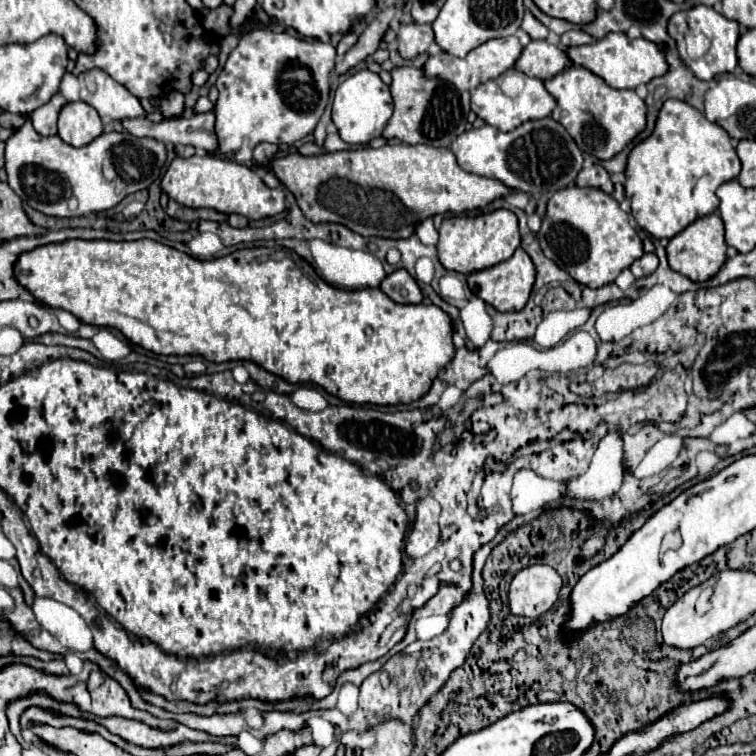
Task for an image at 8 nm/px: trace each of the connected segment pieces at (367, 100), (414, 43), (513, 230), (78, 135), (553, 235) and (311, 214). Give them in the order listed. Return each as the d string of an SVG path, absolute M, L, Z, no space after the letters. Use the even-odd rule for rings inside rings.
M360 70L346 78L334 94L332 102L332 122L338 128L338 134L348 144L368 144L372 138L382 136L388 120L392 118L392 94L378 74L370 70Z
M402 24L398 30L398 52L402 58L410 60L428 50L434 40L430 24Z
M494 210L480 216L454 216L446 218L440 226L438 258L448 272L460 272L464 276L496 266L512 258L514 250L520 246L520 232L516 214L510 210Z
M70 102L62 108L58 118L58 136L74 146L82 148L96 140L104 132L100 116L96 116L94 108L88 108L84 102Z
M568 186L548 200L546 216L538 232L538 242L546 258L564 268L576 282L588 288L602 288L644 256L642 240L628 222L620 204L598 188Z
M386 144L378 150L366 146L360 150L346 150L334 154L320 156L300 156L298 152L288 154L284 158L272 160L270 172L278 176L278 180L296 196L296 202L306 218L312 222L336 222L344 224L352 232L360 236L378 236L378 238L394 238L404 240L416 232L416 226L444 212L470 212L476 208L484 208L498 198L506 198L514 192L500 180L482 178L462 170L456 162L456 156L450 148L434 148L428 144Z

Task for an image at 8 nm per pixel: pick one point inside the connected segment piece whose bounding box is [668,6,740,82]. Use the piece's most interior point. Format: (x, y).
(723, 33)

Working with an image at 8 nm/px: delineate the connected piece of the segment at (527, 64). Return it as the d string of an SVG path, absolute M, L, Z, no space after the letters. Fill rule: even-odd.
M532 40L520 54L520 60L516 62L514 68L518 68L520 72L524 72L528 76L548 80L570 66L574 66L574 64L568 58L566 50L562 50L560 46L554 46L546 40Z

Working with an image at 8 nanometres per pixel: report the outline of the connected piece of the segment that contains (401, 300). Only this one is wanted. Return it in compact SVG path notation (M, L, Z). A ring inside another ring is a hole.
M394 270L390 276L386 276L380 284L380 288L386 292L388 298L392 298L398 304L420 304L422 292L416 284L416 280L406 270Z

